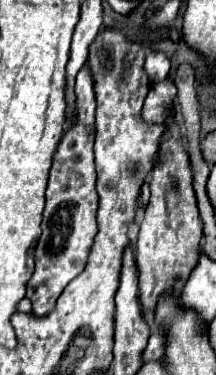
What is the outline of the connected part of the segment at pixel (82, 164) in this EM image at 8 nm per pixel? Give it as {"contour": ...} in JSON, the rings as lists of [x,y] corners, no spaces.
{"contour":[[[82,68],[76,76],[76,110],[74,124],[68,128],[58,144],[54,154],[50,180],[46,188],[46,208],[42,220],[42,236],[36,246],[36,270],[26,284],[26,298],[32,302],[32,314],[44,316],[48,314],[56,298],[62,294],[66,284],[74,280],[86,266],[88,250],[96,236],[96,210],[98,210],[98,194],[96,194],[96,172],[94,172],[93,145],[96,135],[94,86],[88,68]]]}

